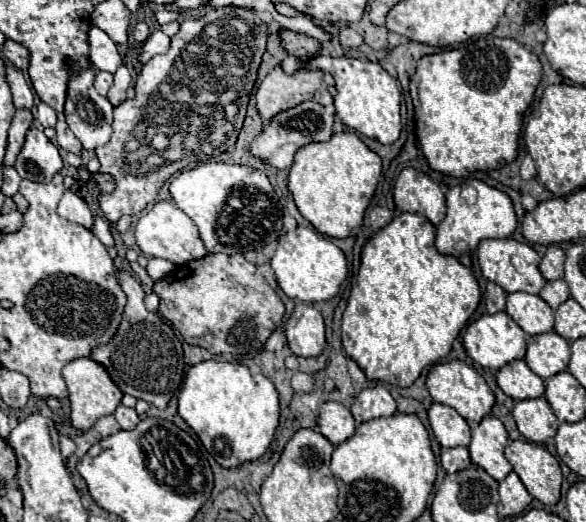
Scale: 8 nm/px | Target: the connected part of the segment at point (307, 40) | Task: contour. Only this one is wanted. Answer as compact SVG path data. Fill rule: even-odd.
M288 28L280 30L280 42L282 42L282 48L288 52L288 56L294 56L298 60L308 60L308 58L320 54L320 50L322 50L320 40L294 32L294 30L288 30Z

